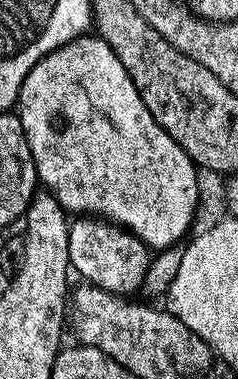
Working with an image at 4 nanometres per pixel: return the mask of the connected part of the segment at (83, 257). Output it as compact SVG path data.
M81 215L69 226L69 263L74 274L77 273L88 284L98 285L108 293L133 295L145 283L149 270L151 250L133 233L120 225L92 215Z

